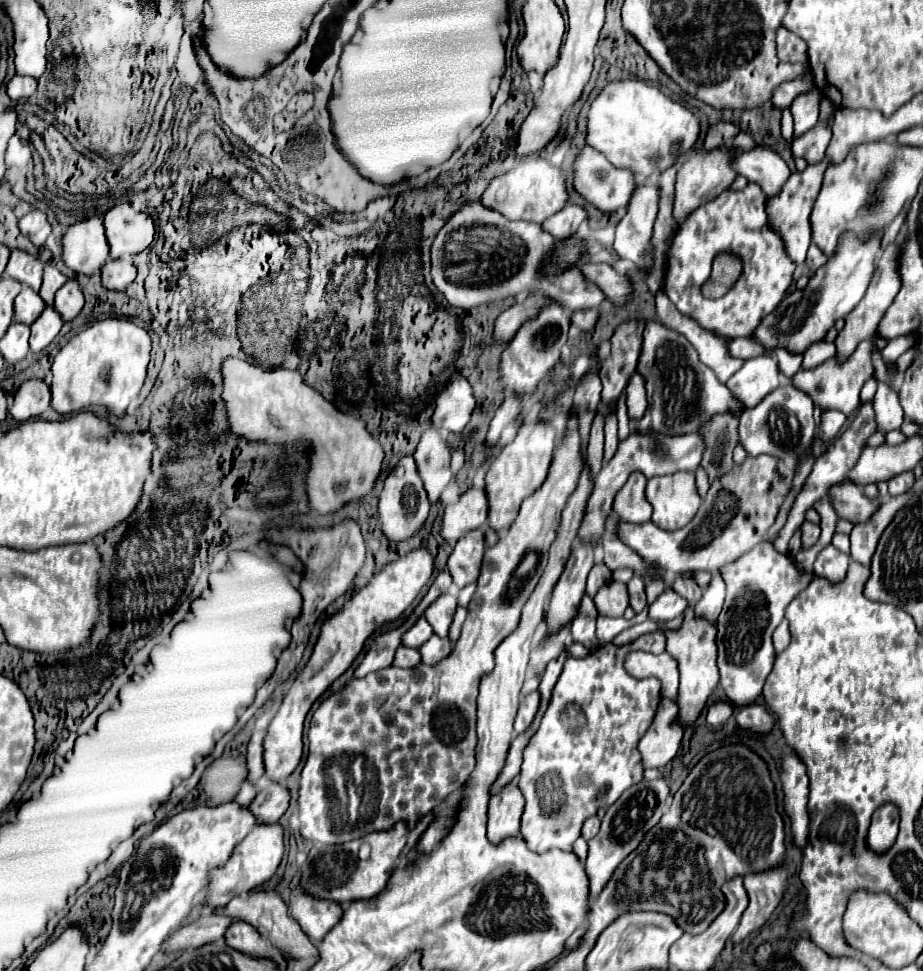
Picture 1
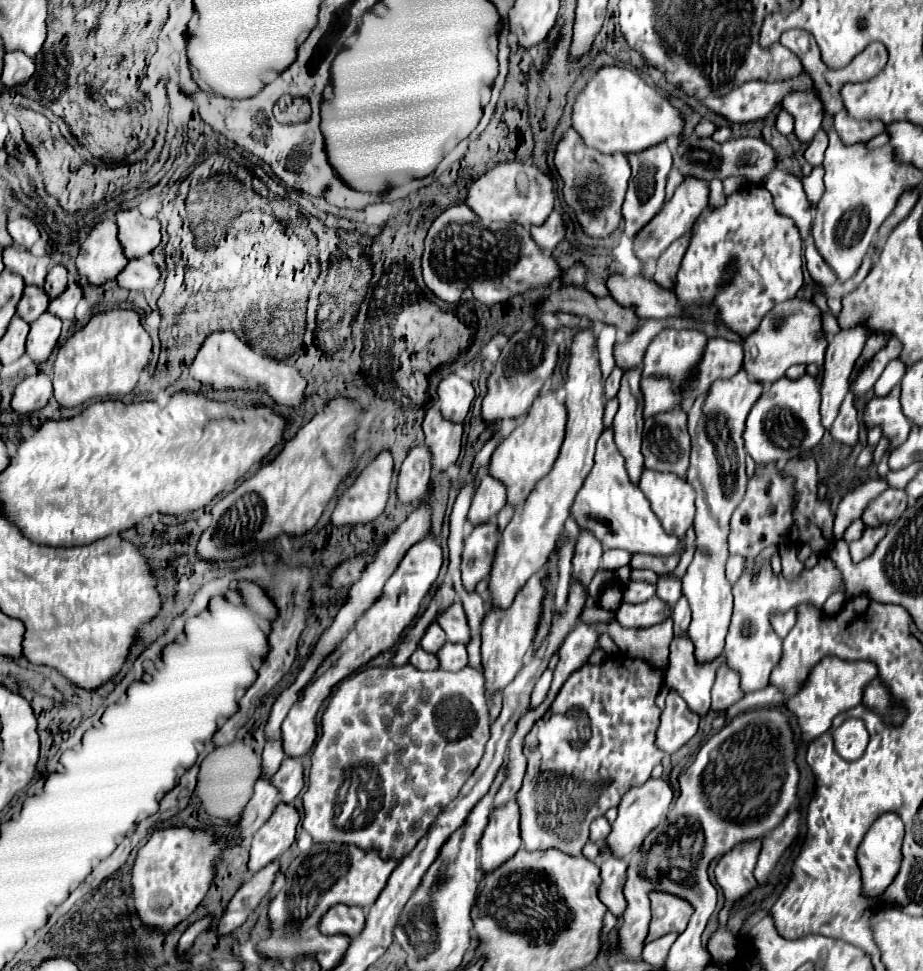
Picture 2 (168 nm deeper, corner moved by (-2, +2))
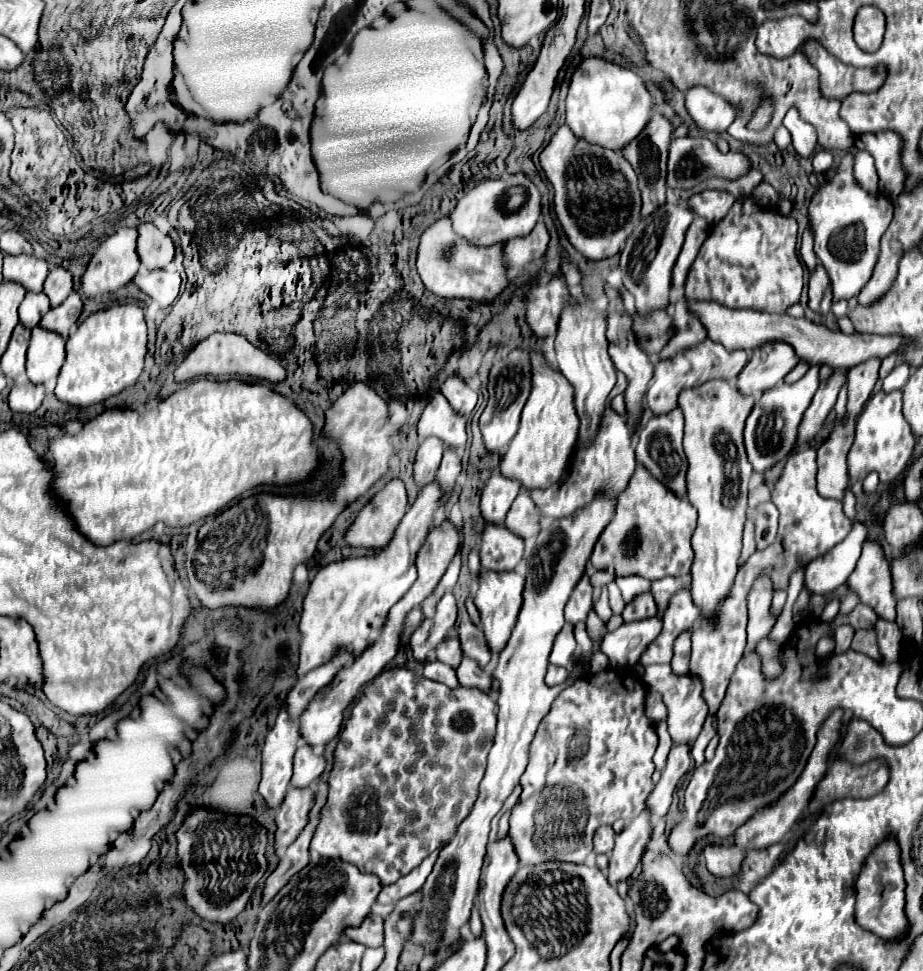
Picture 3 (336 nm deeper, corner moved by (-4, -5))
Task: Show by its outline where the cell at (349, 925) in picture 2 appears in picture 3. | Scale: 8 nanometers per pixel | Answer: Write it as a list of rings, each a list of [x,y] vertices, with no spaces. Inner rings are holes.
[[[369,914],[361,926],[357,928],[347,928],[345,936],[349,936],[353,942],[371,946],[371,948],[379,948],[383,946],[383,916],[377,914]]]

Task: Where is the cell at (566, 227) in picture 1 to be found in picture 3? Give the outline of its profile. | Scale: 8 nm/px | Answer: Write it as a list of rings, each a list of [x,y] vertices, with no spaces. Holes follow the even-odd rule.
[[[537,222],[537,226],[527,236],[513,238],[513,240],[507,240],[503,244],[505,262],[511,270],[519,270],[533,260],[543,258],[543,254],[547,250],[547,244],[549,244],[547,228],[545,228],[543,222]]]

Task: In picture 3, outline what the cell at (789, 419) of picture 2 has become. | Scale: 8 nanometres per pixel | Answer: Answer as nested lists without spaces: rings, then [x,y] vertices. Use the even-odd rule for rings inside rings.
[[[819,364],[809,366],[807,374],[799,382],[795,382],[791,386],[779,384],[777,388],[771,388],[753,406],[751,414],[747,416],[743,434],[745,434],[747,456],[749,456],[749,462],[755,472],[763,474],[765,470],[769,470],[775,462],[783,460],[793,450],[795,440],[797,440],[797,426],[799,426],[803,412],[809,406],[817,386],[819,386],[819,368],[821,368]]]

